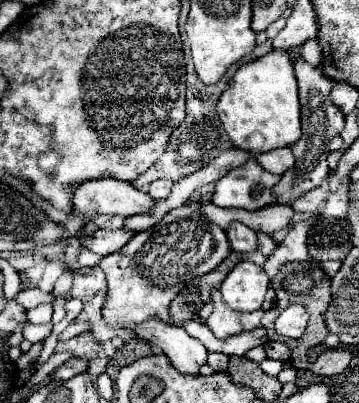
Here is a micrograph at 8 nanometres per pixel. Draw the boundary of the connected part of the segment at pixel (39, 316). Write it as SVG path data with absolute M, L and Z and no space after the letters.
M52 304L36 306L36 308L28 310L26 316L28 316L28 322L32 322L32 324L48 324L52 318Z

